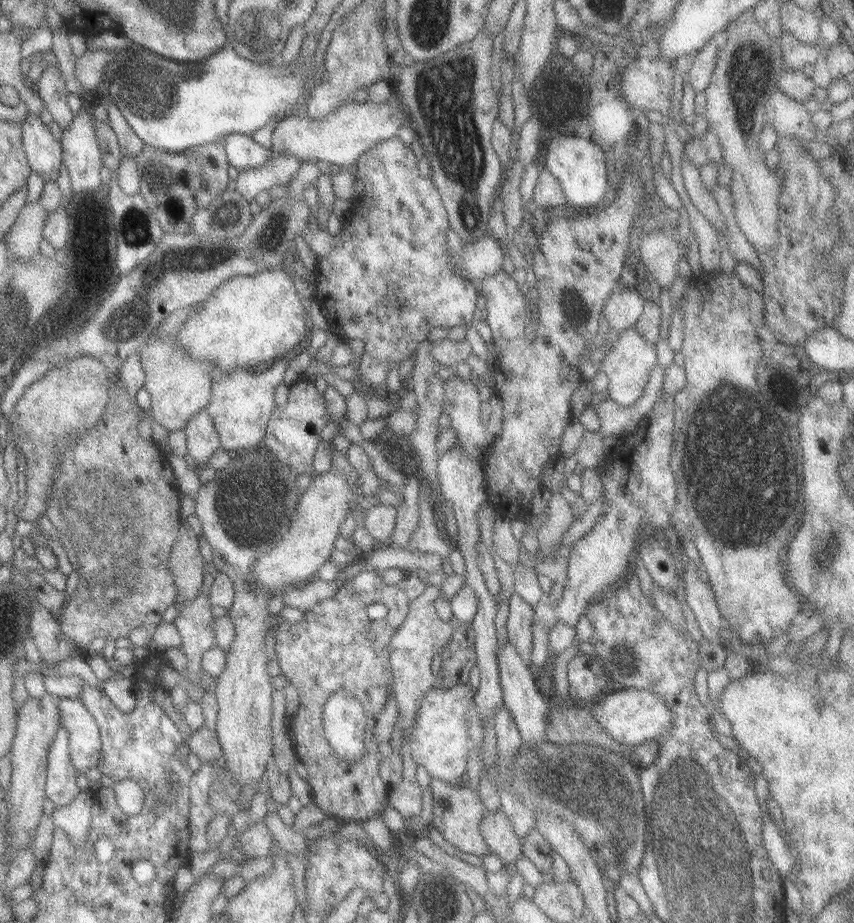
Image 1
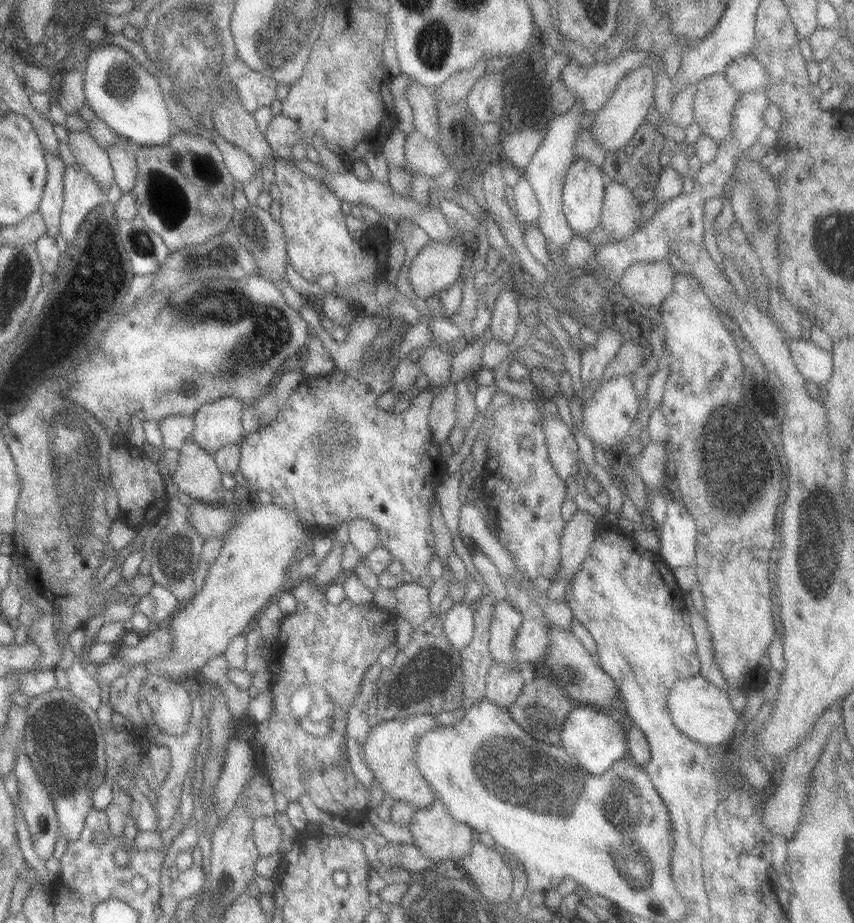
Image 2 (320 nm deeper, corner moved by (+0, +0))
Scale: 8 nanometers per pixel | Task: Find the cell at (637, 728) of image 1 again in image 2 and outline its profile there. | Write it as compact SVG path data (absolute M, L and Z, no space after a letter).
M573 705L560 726L559 747L564 750L587 774L593 776L605 772L615 761L627 759L627 722L609 712L599 712L590 706Z

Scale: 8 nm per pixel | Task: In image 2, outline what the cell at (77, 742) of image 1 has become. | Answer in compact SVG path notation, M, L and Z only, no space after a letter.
M59 688L48 690L36 697L30 697L24 707L25 726L22 736L24 754L29 756L35 774L45 787L55 811L59 836L65 837L67 843L79 838L84 818L92 809L92 793L100 786L104 778L104 742L98 727L94 710L82 700L71 696L66 690Z

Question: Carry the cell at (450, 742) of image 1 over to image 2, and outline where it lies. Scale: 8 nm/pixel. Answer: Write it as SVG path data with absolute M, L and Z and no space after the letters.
M416 714L407 718L392 718L372 726L365 737L360 753L367 770L371 772L376 786L383 791L384 797L393 801L409 803L413 810L427 808L435 799L431 789L420 776L414 763L414 746L416 740L428 730L437 727L434 715Z

